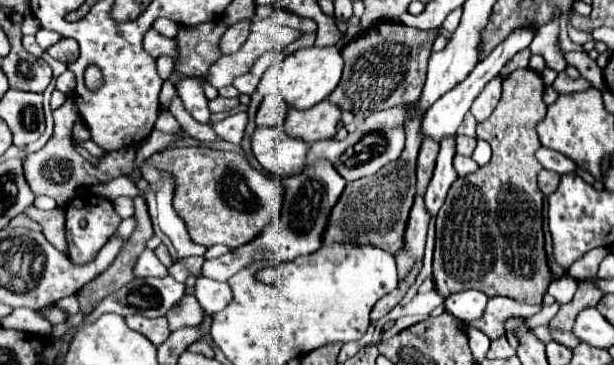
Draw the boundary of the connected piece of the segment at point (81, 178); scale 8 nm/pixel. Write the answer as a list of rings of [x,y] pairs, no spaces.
[[[70,96],[66,98],[66,102],[60,108],[56,108],[52,112],[52,116],[54,116],[54,134],[52,134],[52,138],[46,142],[46,146],[42,150],[28,154],[22,160],[26,182],[28,182],[30,190],[36,196],[50,196],[58,202],[58,206],[66,206],[72,200],[76,188],[92,186],[92,184],[104,184],[104,182],[110,182],[118,176],[128,176],[134,170],[136,148],[124,148],[124,150],[108,152],[100,160],[98,166],[92,166],[88,160],[84,160],[76,152],[76,144],[72,142],[72,126],[78,120],[78,108],[76,108],[76,104]]]

